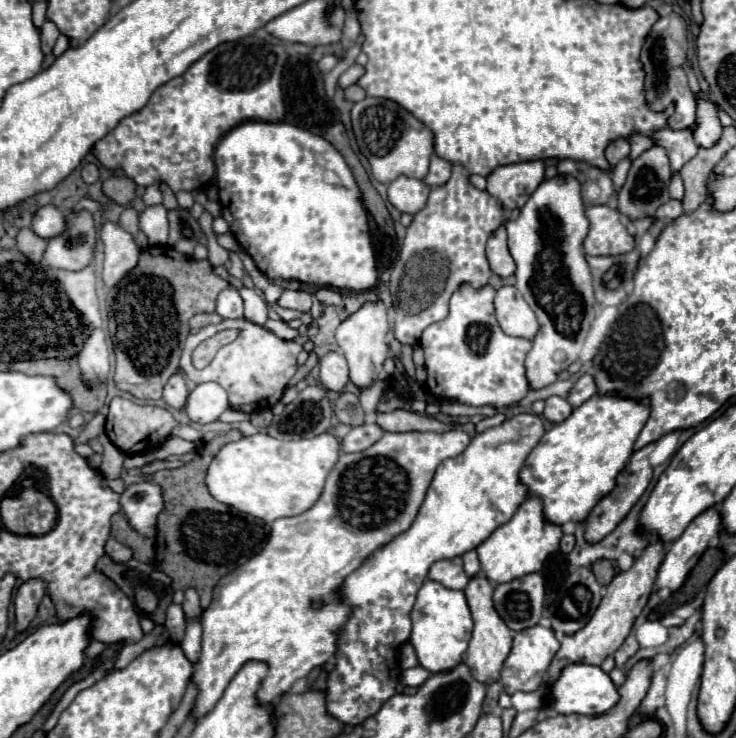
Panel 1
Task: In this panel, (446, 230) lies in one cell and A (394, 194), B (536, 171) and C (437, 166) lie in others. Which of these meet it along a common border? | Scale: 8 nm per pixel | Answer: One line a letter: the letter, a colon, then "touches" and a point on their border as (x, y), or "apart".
A: touches (425, 203)
B: touches (495, 199)
C: touches (448, 180)

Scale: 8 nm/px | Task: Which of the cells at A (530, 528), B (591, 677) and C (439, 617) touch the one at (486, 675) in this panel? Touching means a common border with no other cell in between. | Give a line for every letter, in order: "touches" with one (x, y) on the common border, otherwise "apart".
A: touches (487, 578)
B: apart
C: touches (472, 623)

